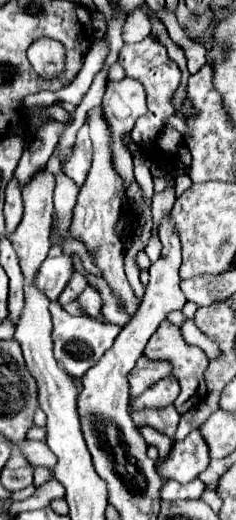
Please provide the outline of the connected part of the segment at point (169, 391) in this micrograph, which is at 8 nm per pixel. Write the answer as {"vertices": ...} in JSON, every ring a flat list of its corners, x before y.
{"vertices":[[166,377,152,385,146,393,130,401,130,409,142,409,142,405,170,405,178,397,178,381,174,377]]}

